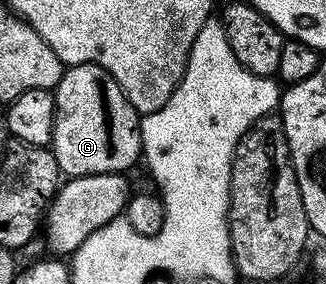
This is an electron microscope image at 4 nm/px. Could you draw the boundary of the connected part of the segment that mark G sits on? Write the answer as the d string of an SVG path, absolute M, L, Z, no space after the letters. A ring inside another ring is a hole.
M71 64L65 69L60 82L53 88L54 94L54 138L52 151L58 171L63 177L91 176L92 174L129 173L129 168L142 152L142 128L138 125L140 114L128 102L124 90L104 70L95 64Z

